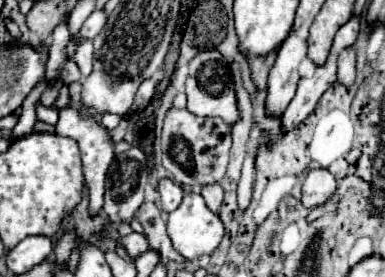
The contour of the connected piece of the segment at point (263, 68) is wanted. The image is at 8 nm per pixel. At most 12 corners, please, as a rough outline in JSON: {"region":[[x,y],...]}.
{"region":[[275,54],[251,62],[251,80],[257,92],[265,90]]}

